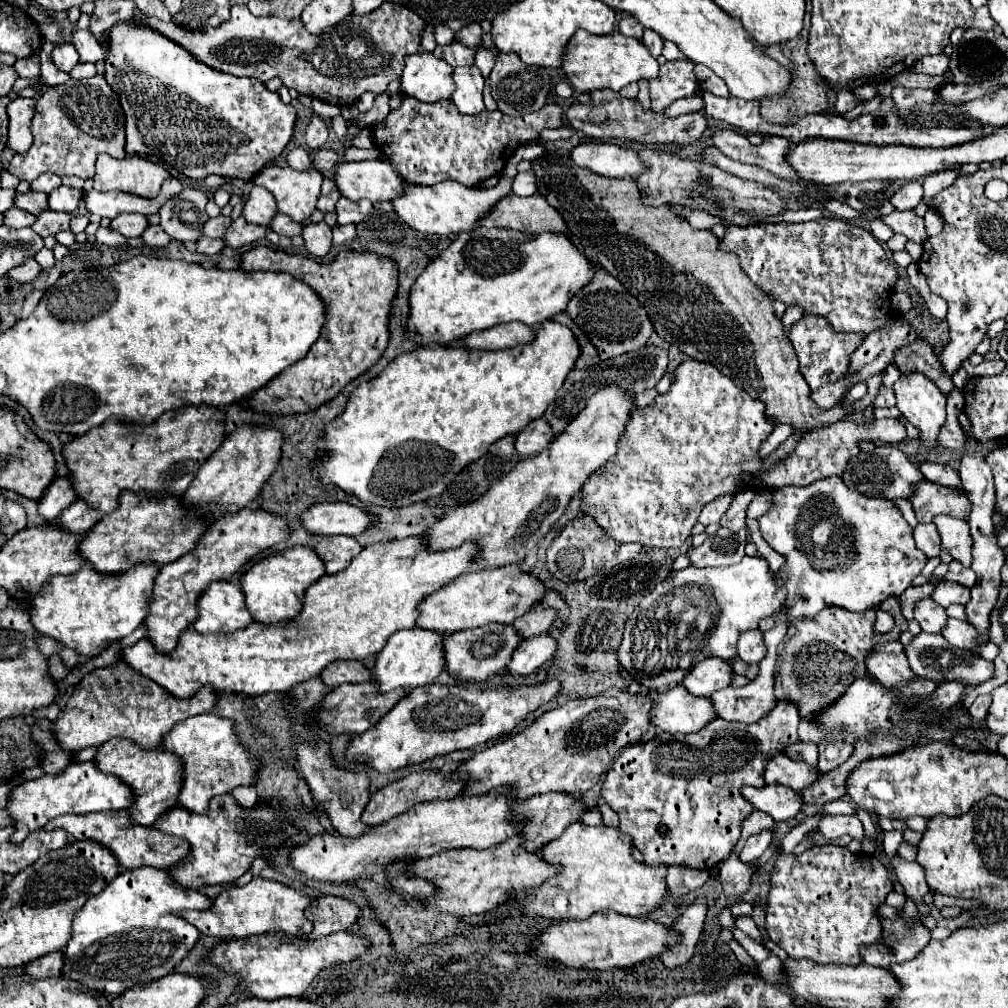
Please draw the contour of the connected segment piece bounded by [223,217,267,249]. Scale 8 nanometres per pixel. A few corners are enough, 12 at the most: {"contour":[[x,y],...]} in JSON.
{"contour":[[243,217],[231,223],[223,237],[227,247],[263,239],[265,227],[247,223]]}

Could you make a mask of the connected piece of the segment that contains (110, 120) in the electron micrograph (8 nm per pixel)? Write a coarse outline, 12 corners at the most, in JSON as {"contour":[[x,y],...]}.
{"contour":[[103,75],[47,87],[35,143],[9,171],[95,175],[125,157],[125,119]]}

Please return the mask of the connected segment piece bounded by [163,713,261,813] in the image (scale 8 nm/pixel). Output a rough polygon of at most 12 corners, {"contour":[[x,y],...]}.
{"contour":[[213,713],[177,723],[163,749],[181,755],[179,803],[207,811],[253,785],[261,761],[235,721]]}

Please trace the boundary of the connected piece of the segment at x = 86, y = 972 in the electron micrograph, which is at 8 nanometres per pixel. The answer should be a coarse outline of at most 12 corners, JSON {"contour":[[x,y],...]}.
{"contour":[[123,871],[77,913],[63,975],[105,997],[161,979],[211,897]]}

